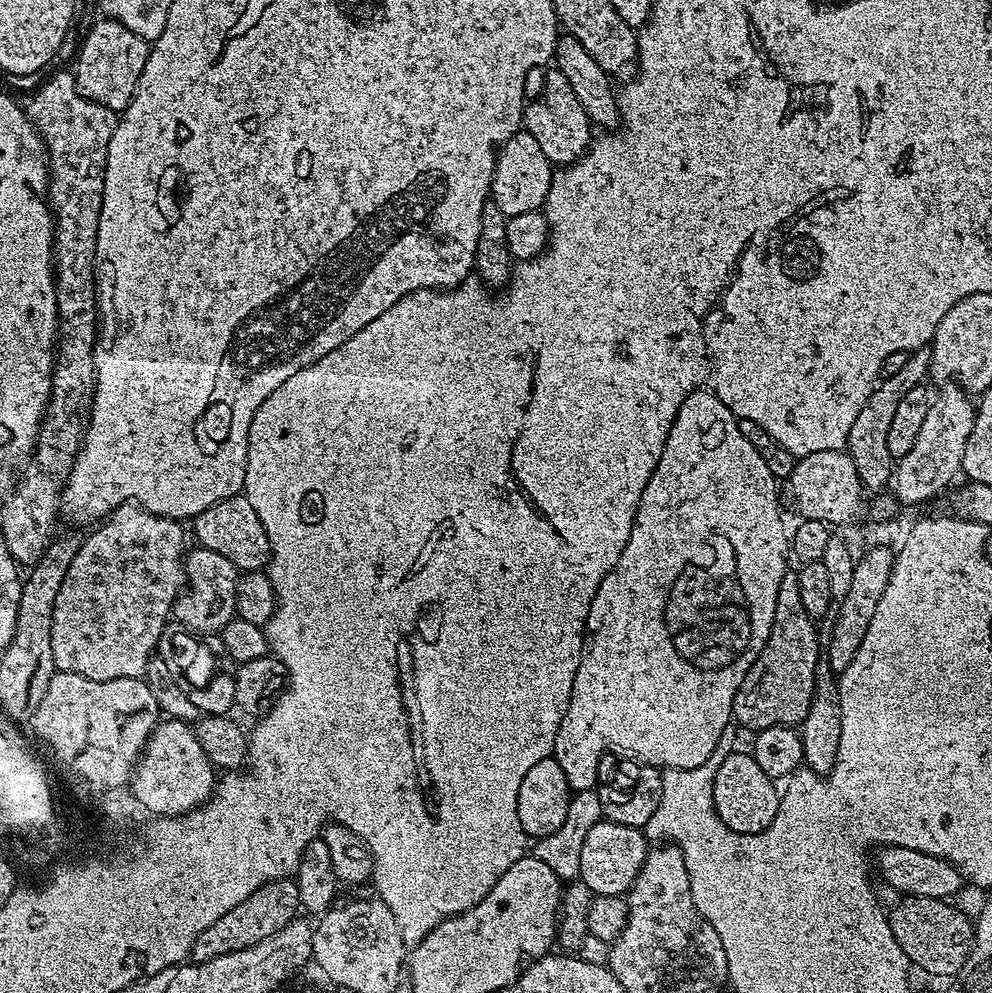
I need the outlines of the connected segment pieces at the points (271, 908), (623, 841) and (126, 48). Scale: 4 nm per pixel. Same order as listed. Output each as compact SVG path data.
M293 879L266 883L246 898L246 901L234 906L233 910L228 910L226 914L218 918L217 922L198 934L194 946L191 947L189 959L193 963L200 963L209 961L210 958L221 957L222 954L234 950L246 949L291 923L297 915L296 910L299 911L299 908L299 892Z
M601 818L582 841L582 866L578 878L590 886L593 896L624 896L634 878L638 878L649 847L649 837L641 829Z
M100 18L100 21L89 30L80 44L80 53L76 56L74 75L80 93L98 106L106 106L117 114L134 98L138 78L142 78L142 66L146 66L149 41L138 38L134 30L126 30L122 22Z

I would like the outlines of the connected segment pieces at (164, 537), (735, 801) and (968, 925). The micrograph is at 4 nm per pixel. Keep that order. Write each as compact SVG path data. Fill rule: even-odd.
M130 503L115 508L99 527L81 539L78 554L74 554L74 562L70 562L54 602L52 649L59 671L82 674L82 678L98 682L145 675L148 659L153 659L160 635L169 627L176 597L186 584L184 528L179 520L155 516Z
M747 751L732 752L711 773L712 797L714 810L718 810L718 818L730 826L738 834L758 834L774 822L774 814L778 814L781 793L769 776L762 774L758 762Z
M904 896L887 913L890 930L909 961L932 976L956 976L965 971L974 943L974 924L948 900Z

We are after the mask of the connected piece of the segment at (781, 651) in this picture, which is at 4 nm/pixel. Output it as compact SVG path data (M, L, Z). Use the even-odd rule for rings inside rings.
M789 570L782 578L774 614L770 638L764 643L762 654L758 654L750 666L746 678L742 678L738 694L734 694L735 723L751 730L779 724L798 726L806 718L806 710L810 710L814 698L814 666L822 649L816 633L817 621L806 614L802 597L798 595L795 571Z

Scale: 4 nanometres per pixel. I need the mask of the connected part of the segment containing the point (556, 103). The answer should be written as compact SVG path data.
M555 66L549 67L544 74L541 104L525 103L522 128L538 141L538 146L542 146L542 154L546 154L551 164L554 166L573 164L588 151L588 145L594 139L594 125L589 120L586 110L582 110L582 102L578 102L574 89L570 87L570 82L566 82L563 74Z

